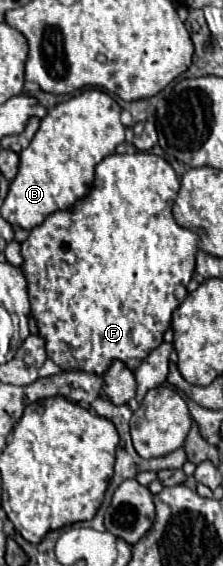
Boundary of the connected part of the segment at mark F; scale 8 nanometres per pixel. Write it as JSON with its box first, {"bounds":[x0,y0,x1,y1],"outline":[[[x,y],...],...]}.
{"bounds":[22,151,198,375],"outline":[[[144,151],[124,153],[124,155],[116,155],[116,153],[108,155],[96,165],[96,179],[94,179],[92,191],[84,199],[80,199],[72,211],[58,211],[58,213],[50,215],[42,225],[34,227],[28,235],[28,239],[22,243],[22,257],[24,257],[22,273],[28,281],[32,315],[38,321],[38,333],[46,339],[48,359],[52,359],[64,371],[80,369],[80,371],[94,371],[96,375],[102,375],[108,367],[108,361],[112,361],[112,359],[124,361],[126,367],[134,371],[150,355],[150,351],[154,351],[164,341],[162,337],[164,337],[166,329],[170,329],[172,311],[188,295],[186,287],[192,279],[194,255],[198,251],[198,235],[180,227],[172,215],[172,205],[174,205],[174,199],[178,197],[178,191],[180,191],[180,179],[176,177],[174,169],[170,167],[170,163],[166,159],[152,155],[152,153],[144,153]]]}

